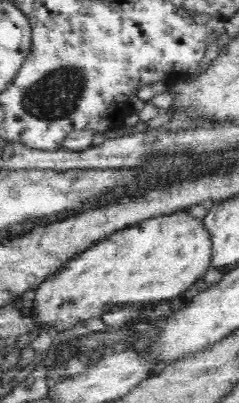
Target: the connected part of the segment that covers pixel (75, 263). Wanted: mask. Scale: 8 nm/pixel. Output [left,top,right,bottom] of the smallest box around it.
[23,210,210,335]

